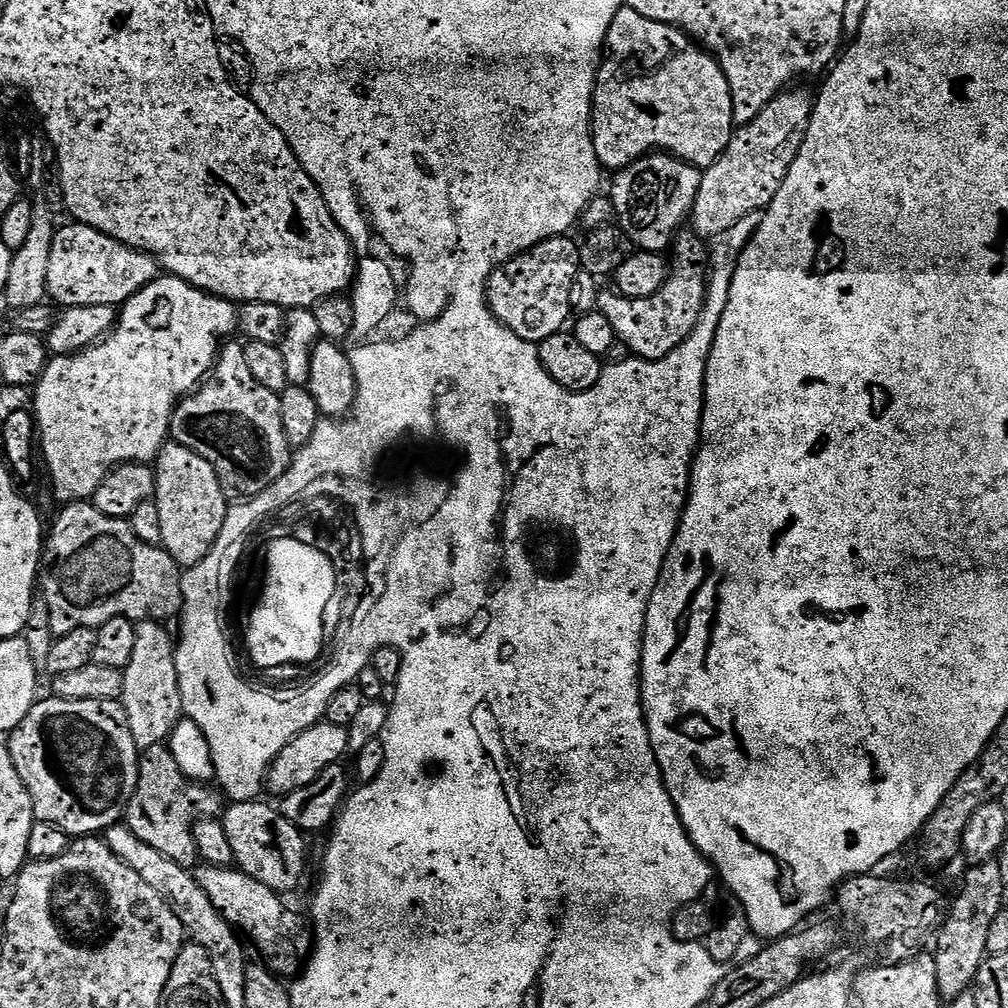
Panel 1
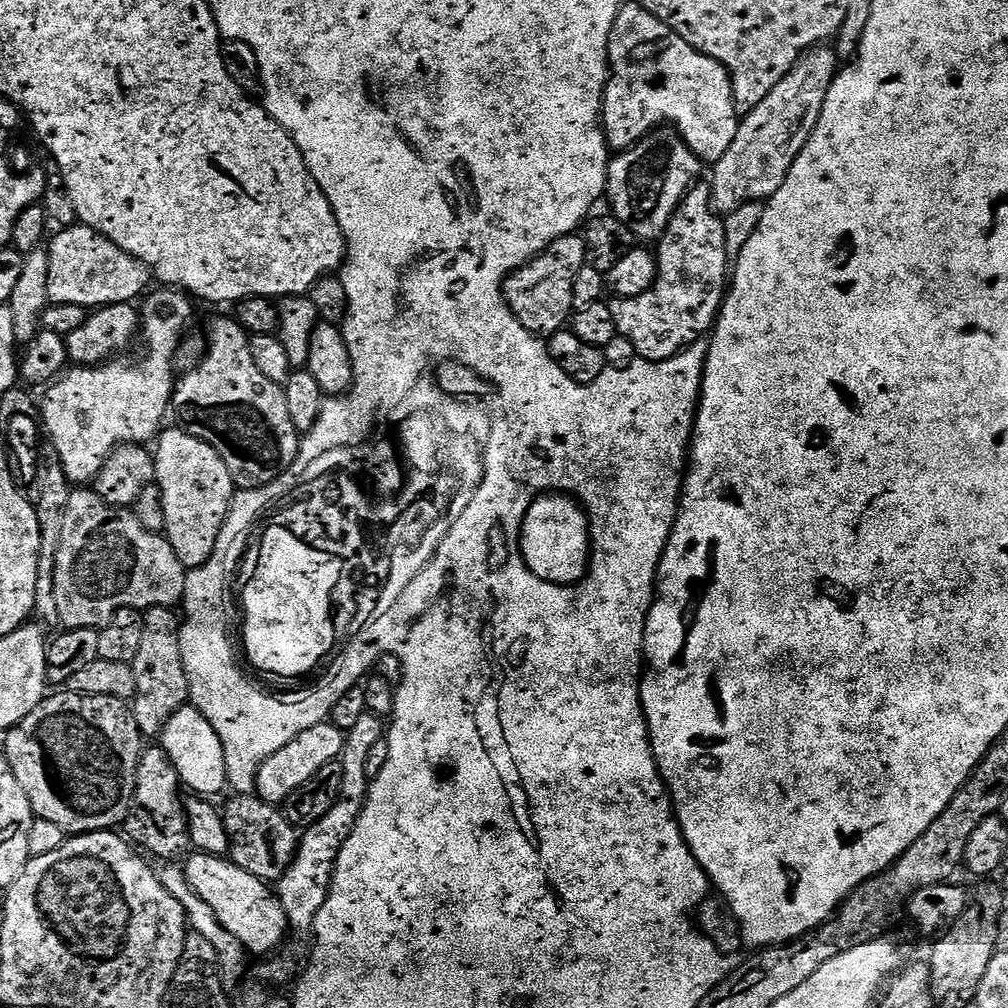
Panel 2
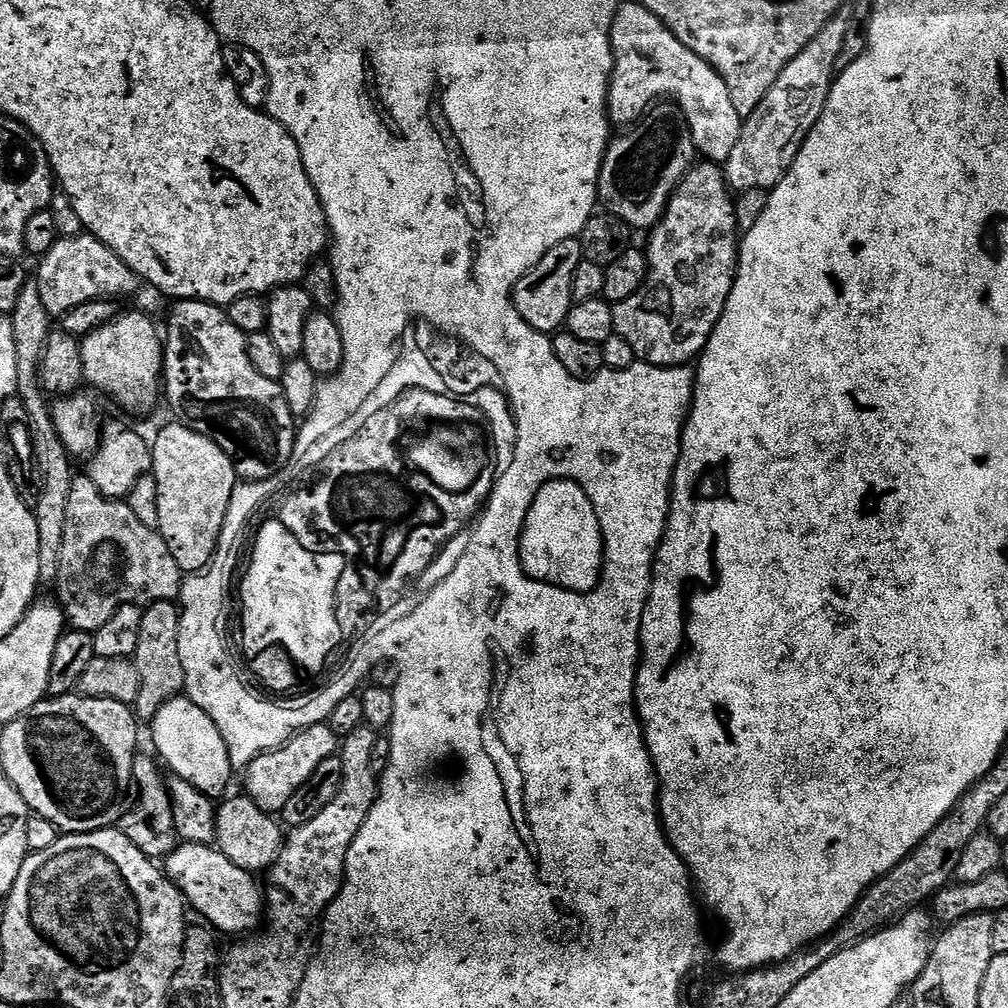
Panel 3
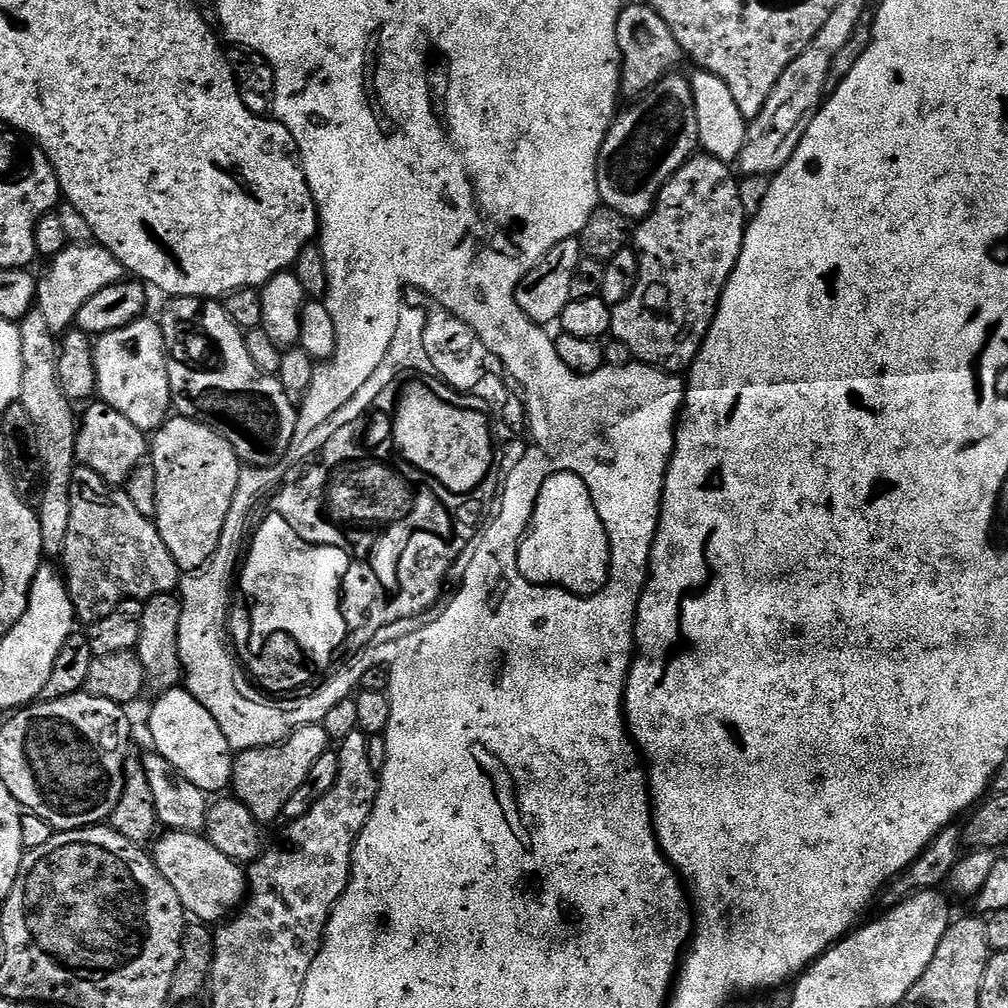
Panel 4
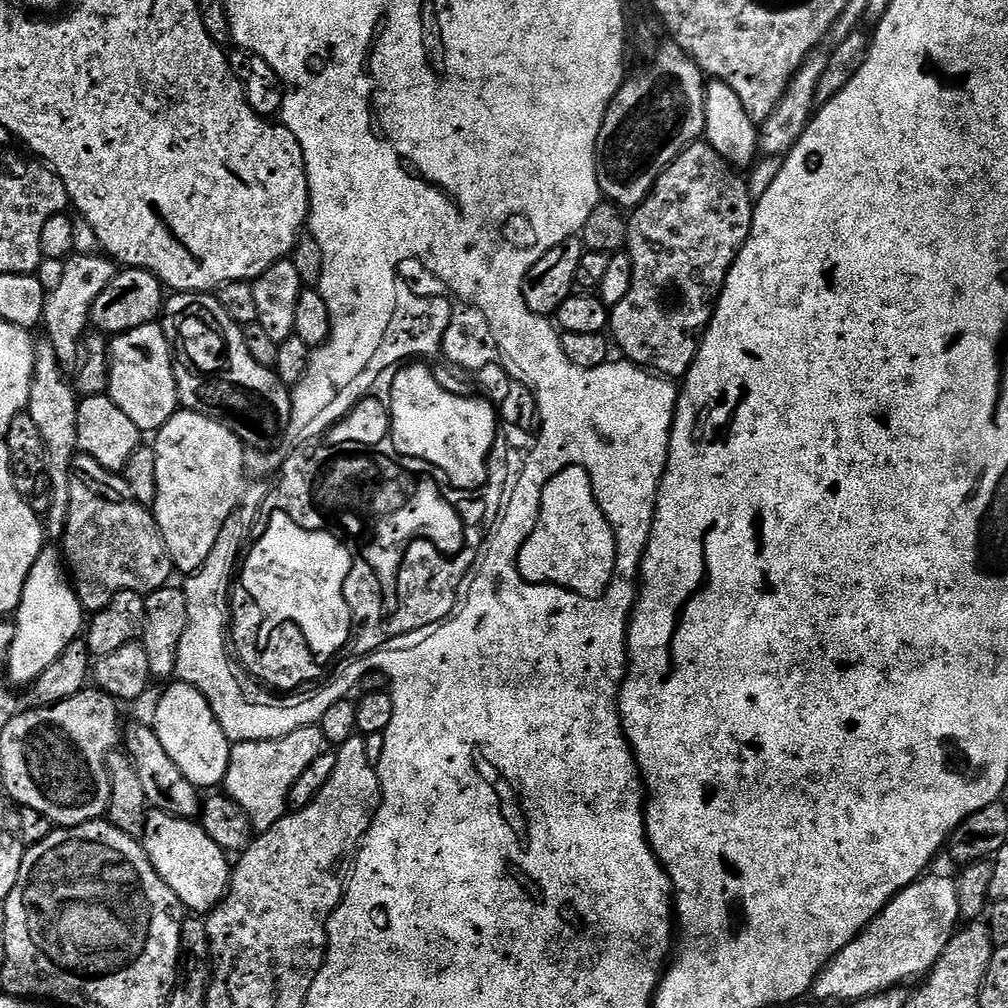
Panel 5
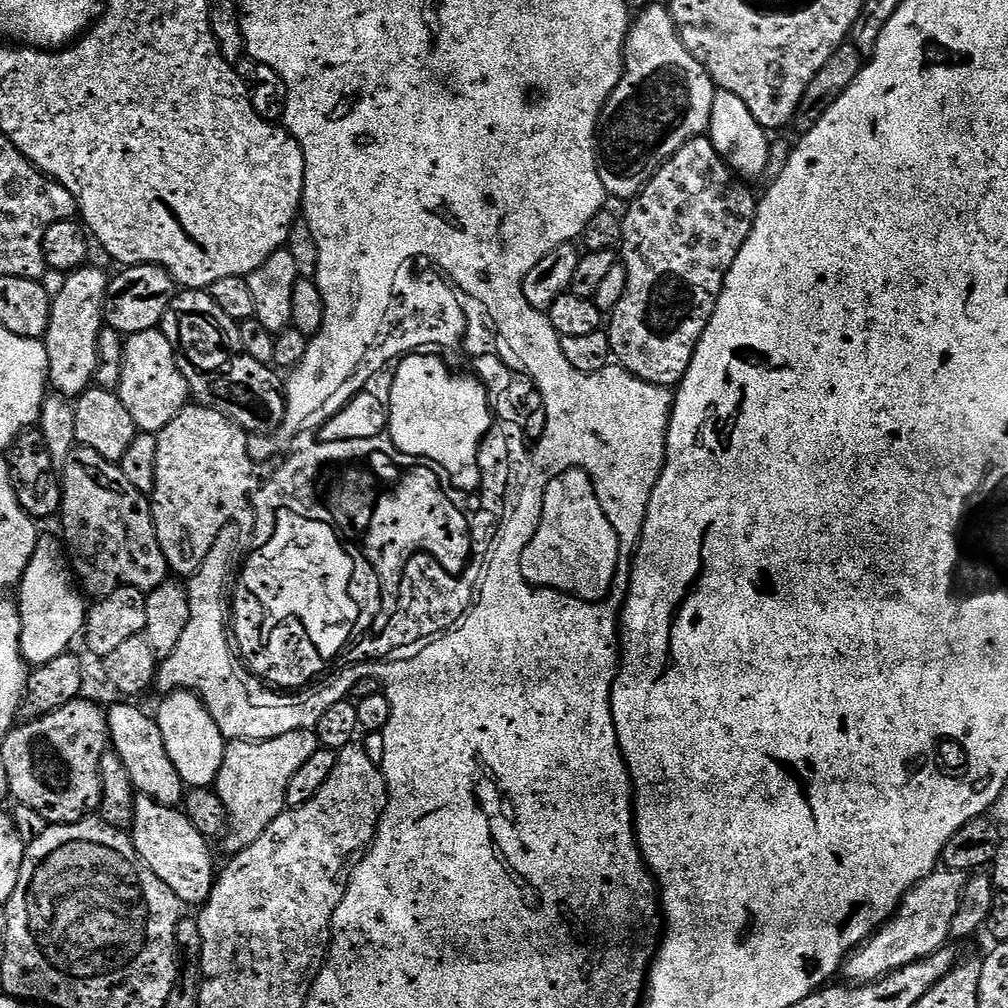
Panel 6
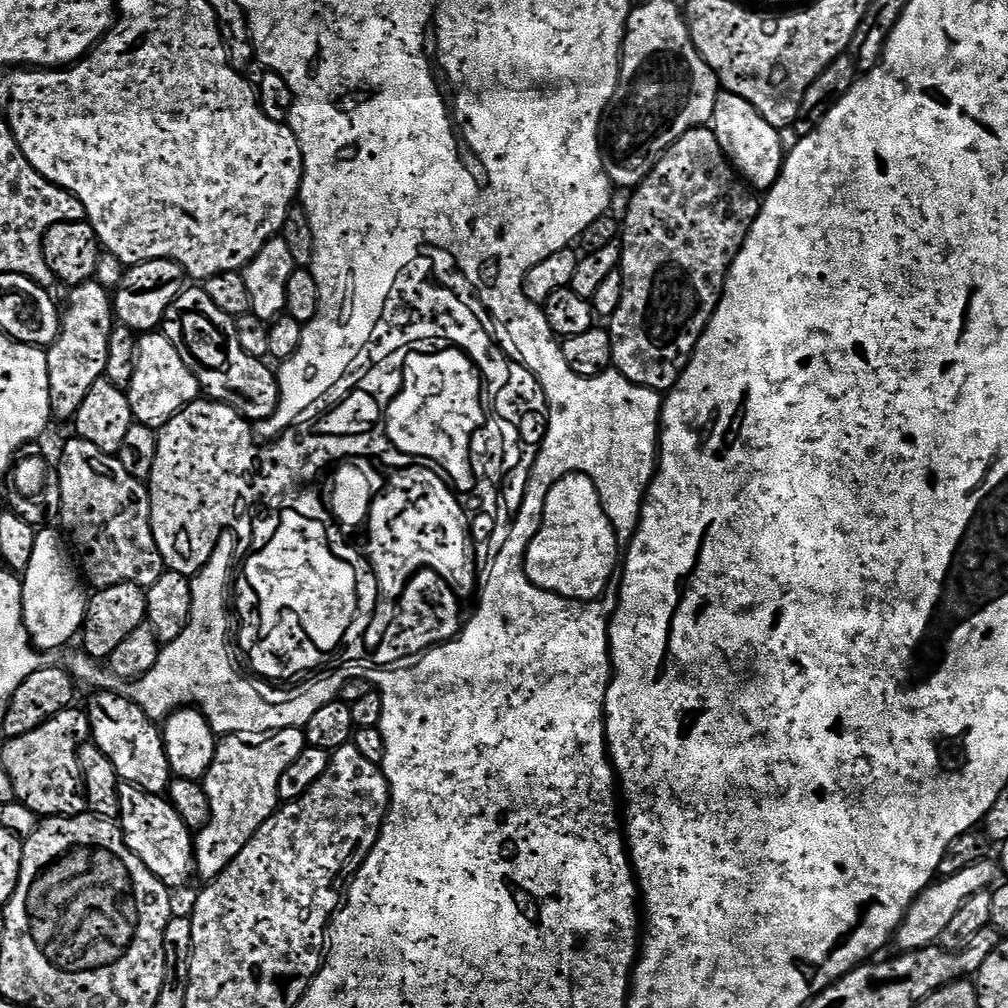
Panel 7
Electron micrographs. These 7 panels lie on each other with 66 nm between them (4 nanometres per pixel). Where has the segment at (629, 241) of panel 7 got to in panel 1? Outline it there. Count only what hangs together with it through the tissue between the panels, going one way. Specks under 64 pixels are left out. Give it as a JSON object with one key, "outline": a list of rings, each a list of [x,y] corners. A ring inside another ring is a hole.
{"outline":[[[684,230],[677,235],[674,241],[674,253],[676,257],[671,257],[668,270],[668,280],[650,298],[638,298],[637,300],[628,300],[625,296],[613,294],[611,291],[601,291],[598,296],[599,311],[610,318],[610,326],[614,326],[617,341],[621,345],[625,344],[629,348],[633,357],[642,360],[663,360],[671,357],[672,353],[677,351],[680,343],[687,340],[689,334],[698,326],[700,315],[708,302],[708,282],[710,277],[710,248],[707,248],[705,241],[692,230]]]}

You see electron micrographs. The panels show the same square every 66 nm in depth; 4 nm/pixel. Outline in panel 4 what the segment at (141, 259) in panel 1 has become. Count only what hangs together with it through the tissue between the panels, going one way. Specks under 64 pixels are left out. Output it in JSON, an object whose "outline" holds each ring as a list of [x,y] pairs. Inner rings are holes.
{"outline":[[[95,242],[86,245],[69,243],[58,255],[51,257],[49,264],[52,265],[45,270],[44,277],[39,277],[36,285],[35,307],[46,318],[53,334],[69,331],[76,323],[78,310],[82,310],[82,306],[86,306],[86,302],[90,302],[98,290],[114,286],[126,276],[122,262],[118,262],[110,250]]]}

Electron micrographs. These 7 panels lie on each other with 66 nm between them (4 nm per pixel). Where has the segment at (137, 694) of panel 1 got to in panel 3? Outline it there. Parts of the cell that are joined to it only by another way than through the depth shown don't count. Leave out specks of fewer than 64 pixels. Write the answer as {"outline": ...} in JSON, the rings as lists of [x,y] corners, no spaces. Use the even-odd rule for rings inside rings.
{"outline":[[[173,601],[154,602],[144,608],[142,631],[138,633],[138,650],[134,657],[138,666],[138,678],[142,678],[134,711],[141,721],[151,722],[162,707],[184,692],[182,658],[178,658],[179,629],[180,608]]]}

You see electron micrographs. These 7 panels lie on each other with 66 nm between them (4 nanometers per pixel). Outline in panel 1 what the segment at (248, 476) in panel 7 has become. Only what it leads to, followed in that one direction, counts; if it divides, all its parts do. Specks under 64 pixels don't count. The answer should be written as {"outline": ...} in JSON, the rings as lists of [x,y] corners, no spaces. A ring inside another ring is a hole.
{"outline":[[[169,442],[164,445],[158,459],[154,464],[156,473],[156,495],[154,497],[158,506],[158,514],[162,518],[162,538],[160,544],[171,554],[180,565],[181,569],[193,568],[210,550],[216,545],[216,540],[220,536],[220,531],[224,529],[226,514],[230,507],[230,499],[224,493],[224,488],[220,485],[220,476],[216,473],[216,468],[207,460],[207,455],[199,456],[196,448],[187,448],[185,444]]]}

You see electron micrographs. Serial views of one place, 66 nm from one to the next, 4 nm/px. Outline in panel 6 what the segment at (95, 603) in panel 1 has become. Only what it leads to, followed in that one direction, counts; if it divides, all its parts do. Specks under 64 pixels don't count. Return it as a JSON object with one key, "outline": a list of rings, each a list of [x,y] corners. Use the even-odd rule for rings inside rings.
{"outline":[[[76,446],[62,465],[62,483],[64,503],[60,506],[58,516],[58,520],[64,523],[62,540],[67,555],[71,557],[75,579],[89,597],[109,596],[119,588],[151,590],[169,579],[170,569],[160,549],[149,497],[134,490],[126,474],[122,474],[119,463],[102,458],[102,454],[89,448]]]}

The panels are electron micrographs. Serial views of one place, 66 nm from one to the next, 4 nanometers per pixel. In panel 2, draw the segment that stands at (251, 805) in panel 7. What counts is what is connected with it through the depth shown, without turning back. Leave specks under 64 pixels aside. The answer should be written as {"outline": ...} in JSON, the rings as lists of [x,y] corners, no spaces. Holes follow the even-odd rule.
{"outline":[[[331,722],[310,726],[310,730],[302,730],[302,734],[294,738],[294,742],[286,742],[286,746],[278,750],[278,754],[270,754],[270,758],[266,758],[266,762],[258,770],[255,795],[267,804],[283,805],[284,800],[290,798],[290,794],[294,794],[298,786],[310,782],[310,778],[314,778],[314,774],[318,774],[322,766],[335,764],[343,757],[345,735],[341,728]]]}

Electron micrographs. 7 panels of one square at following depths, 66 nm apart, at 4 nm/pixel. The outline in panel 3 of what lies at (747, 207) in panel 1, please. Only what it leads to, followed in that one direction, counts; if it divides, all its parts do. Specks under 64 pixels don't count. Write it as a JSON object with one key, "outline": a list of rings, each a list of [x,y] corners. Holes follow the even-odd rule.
{"outline":[[[847,11],[837,12],[814,38],[778,74],[774,86],[770,86],[762,102],[741,123],[740,137],[730,150],[730,158],[723,161],[724,179],[733,193],[752,192],[755,188],[771,190],[790,170],[798,150],[806,142],[810,130],[818,122],[828,101],[832,82],[838,75],[836,63],[842,54],[842,42],[850,27]]]}

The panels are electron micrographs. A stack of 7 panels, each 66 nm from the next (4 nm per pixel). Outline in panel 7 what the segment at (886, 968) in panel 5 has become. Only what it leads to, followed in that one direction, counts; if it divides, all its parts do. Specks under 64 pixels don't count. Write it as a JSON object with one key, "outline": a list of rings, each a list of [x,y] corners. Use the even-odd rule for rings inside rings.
{"outline":[[[989,858],[982,862],[974,862],[974,866],[966,866],[966,870],[958,870],[953,876],[944,876],[929,884],[928,889],[912,903],[900,924],[900,929],[896,932],[894,944],[897,944],[897,949],[903,953],[935,945],[946,926],[950,926],[954,914],[958,914],[958,910],[962,910],[962,906],[966,906],[970,898],[991,889],[997,883],[996,876],[998,877],[997,861]]]}

